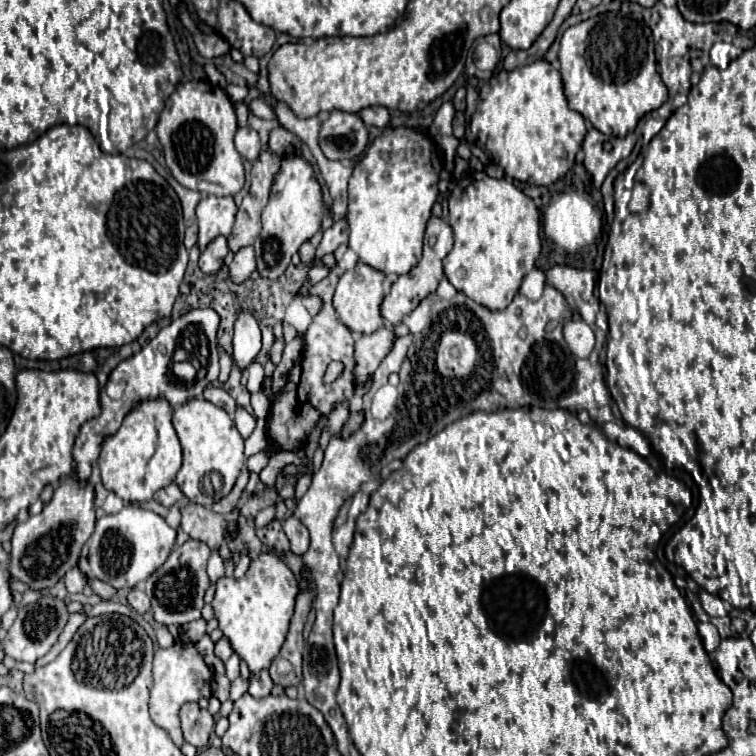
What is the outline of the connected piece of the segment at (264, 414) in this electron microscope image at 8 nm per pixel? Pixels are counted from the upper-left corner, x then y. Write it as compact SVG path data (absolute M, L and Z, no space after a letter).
M260 392L252 394L252 408L255 415L261 415L261 419L267 419L269 416L270 402L266 396Z

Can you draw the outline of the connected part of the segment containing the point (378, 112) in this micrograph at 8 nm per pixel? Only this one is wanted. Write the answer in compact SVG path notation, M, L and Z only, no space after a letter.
M370 106L358 112L364 120L366 126L378 126L378 128L386 128L390 124L390 112L384 106Z

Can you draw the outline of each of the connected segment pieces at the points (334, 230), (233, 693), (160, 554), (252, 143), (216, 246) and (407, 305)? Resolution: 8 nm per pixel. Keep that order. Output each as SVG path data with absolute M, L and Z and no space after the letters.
M346 218L336 220L328 230L324 230L324 236L322 236L318 250L316 250L314 264L322 266L322 256L328 254L328 252L334 252L342 242L348 242L348 222L346 222Z
M250 672L250 676L248 678L244 678L244 676L238 676L234 682L232 682L232 690L230 690L230 700L234 702L234 700L238 700L246 690L248 690L248 684L250 684L250 680L252 680L252 672Z
M136 504L124 506L118 514L104 514L96 520L96 530L88 538L90 576L108 582L114 588L134 588L156 572L176 544L176 530L166 520Z
M238 128L236 136L234 136L234 142L236 142L236 150L246 160L256 160L258 154L260 154L260 150L262 150L260 136L252 128Z
M218 236L218 240L214 240L212 244L208 244L208 248L200 254L200 270L204 274L216 274L224 262L224 256L228 254L228 244L224 236Z
M432 216L428 220L428 226L426 226L426 234L424 234L424 254L422 254L422 260L418 262L418 266L414 270L410 270L408 274L400 276L394 284L392 284L392 290L390 294L384 298L382 302L382 316L386 318L386 322L390 322L392 326L396 326L406 314L410 314L422 298L426 298L430 292L434 292L434 288L438 286L438 282L442 280L444 276L444 270L442 270L442 260L446 258L446 254L450 252L452 248L452 242L454 242L454 236L452 236L452 226L438 218L438 216Z

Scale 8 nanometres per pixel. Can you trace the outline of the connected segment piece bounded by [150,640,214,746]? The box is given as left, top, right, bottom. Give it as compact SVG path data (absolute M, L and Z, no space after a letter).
M176 640L170 648L158 648L154 652L154 686L150 690L150 718L156 726L164 728L172 742L176 746L184 744L182 730L180 730L180 718L178 712L182 704L200 700L200 698L210 698L212 694L212 678L214 672L212 668L204 662L202 654L198 652L196 644L190 640Z

